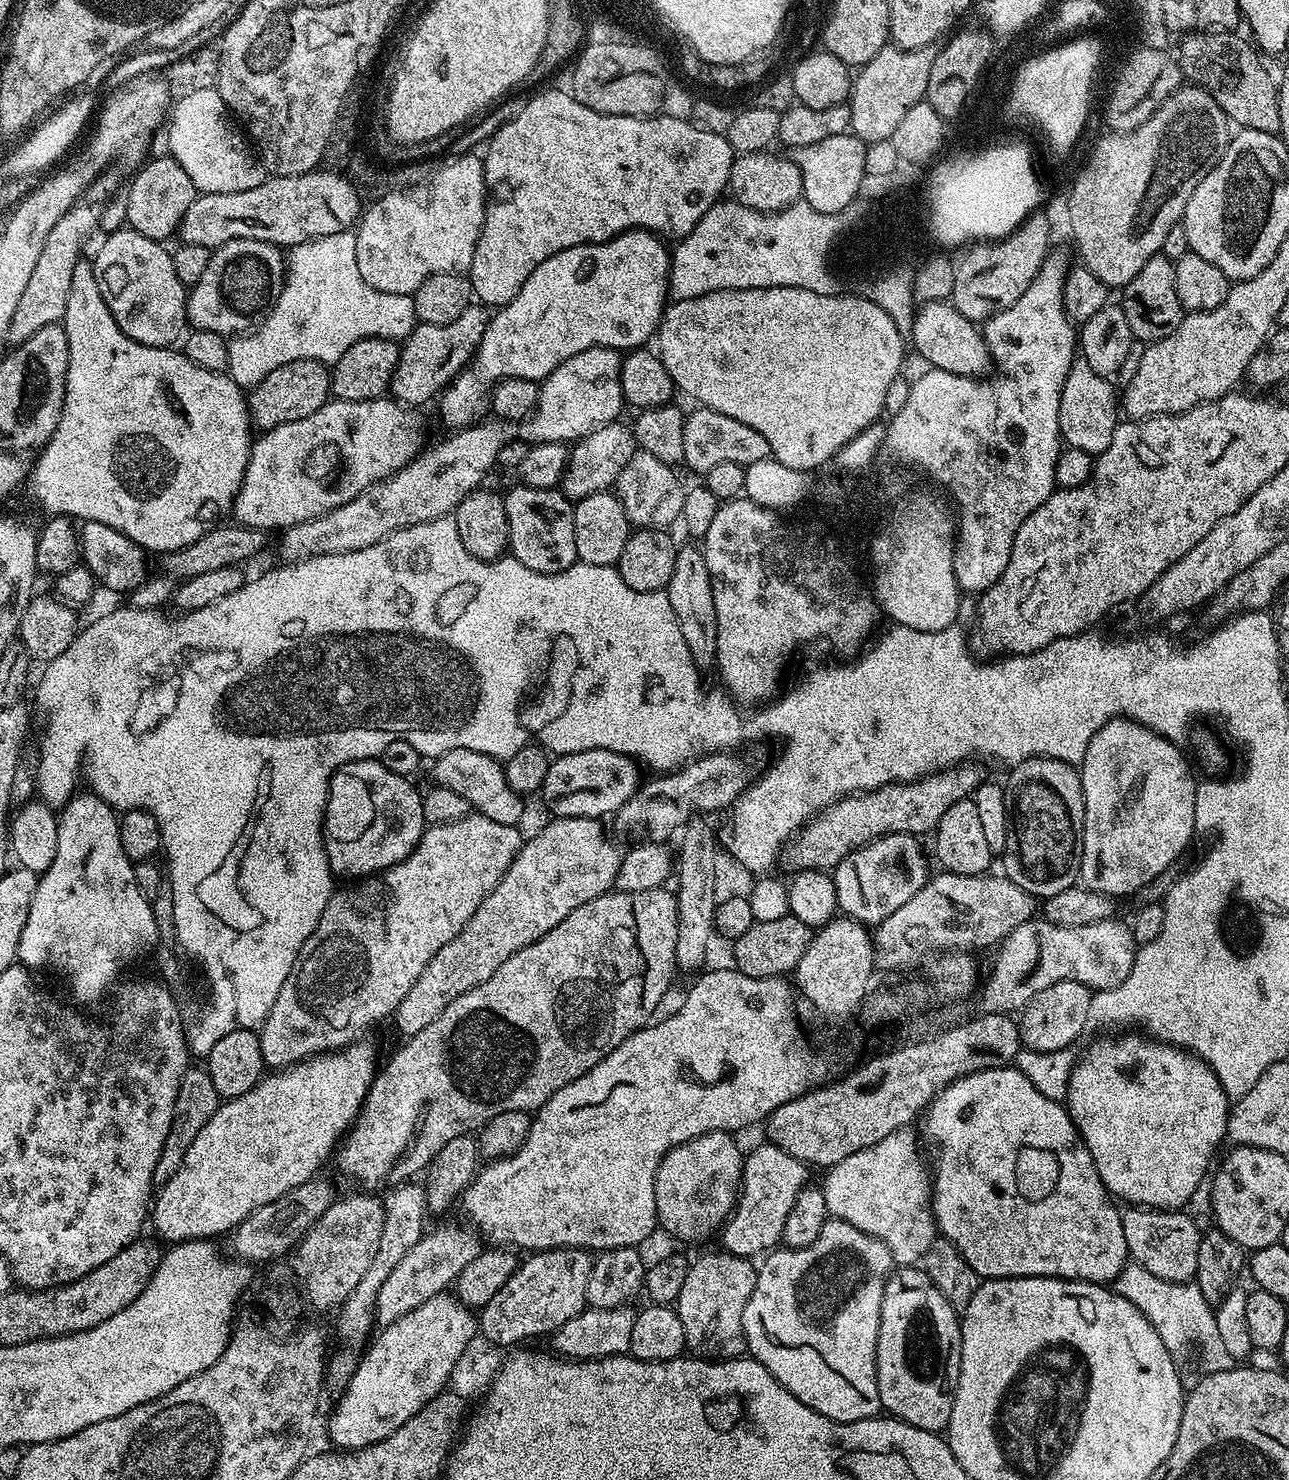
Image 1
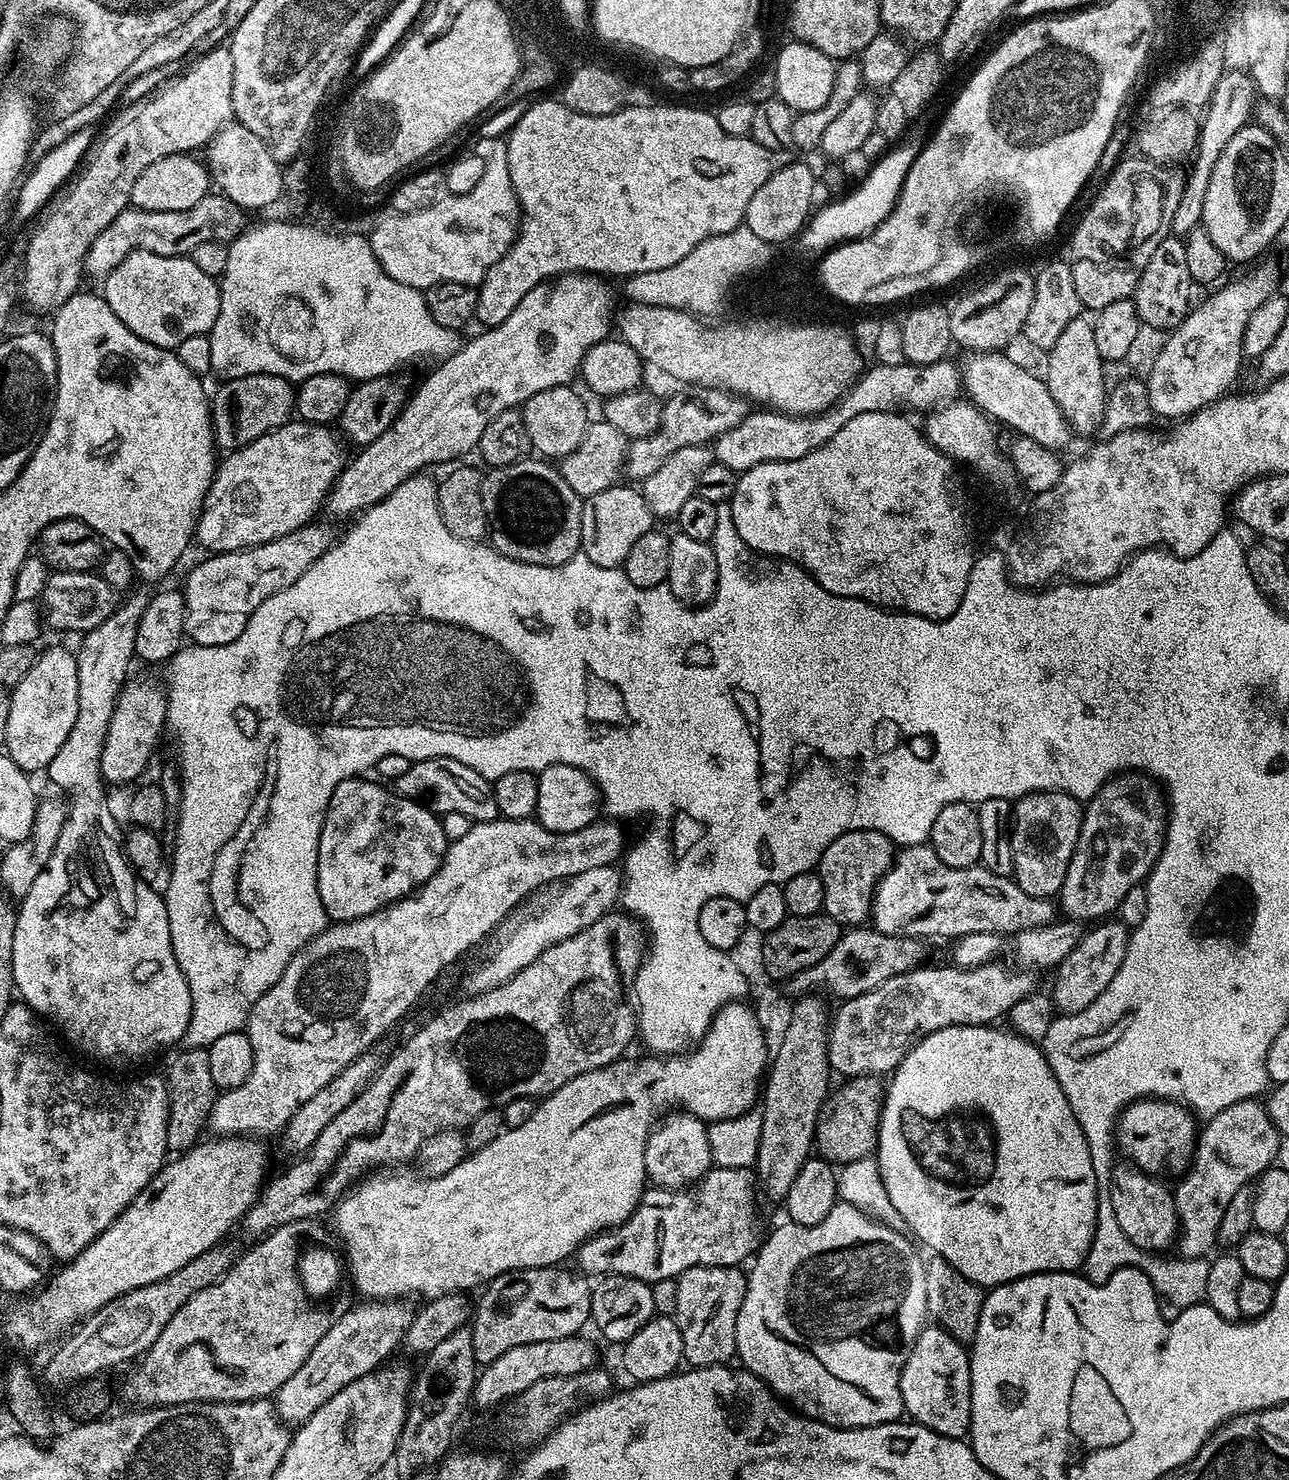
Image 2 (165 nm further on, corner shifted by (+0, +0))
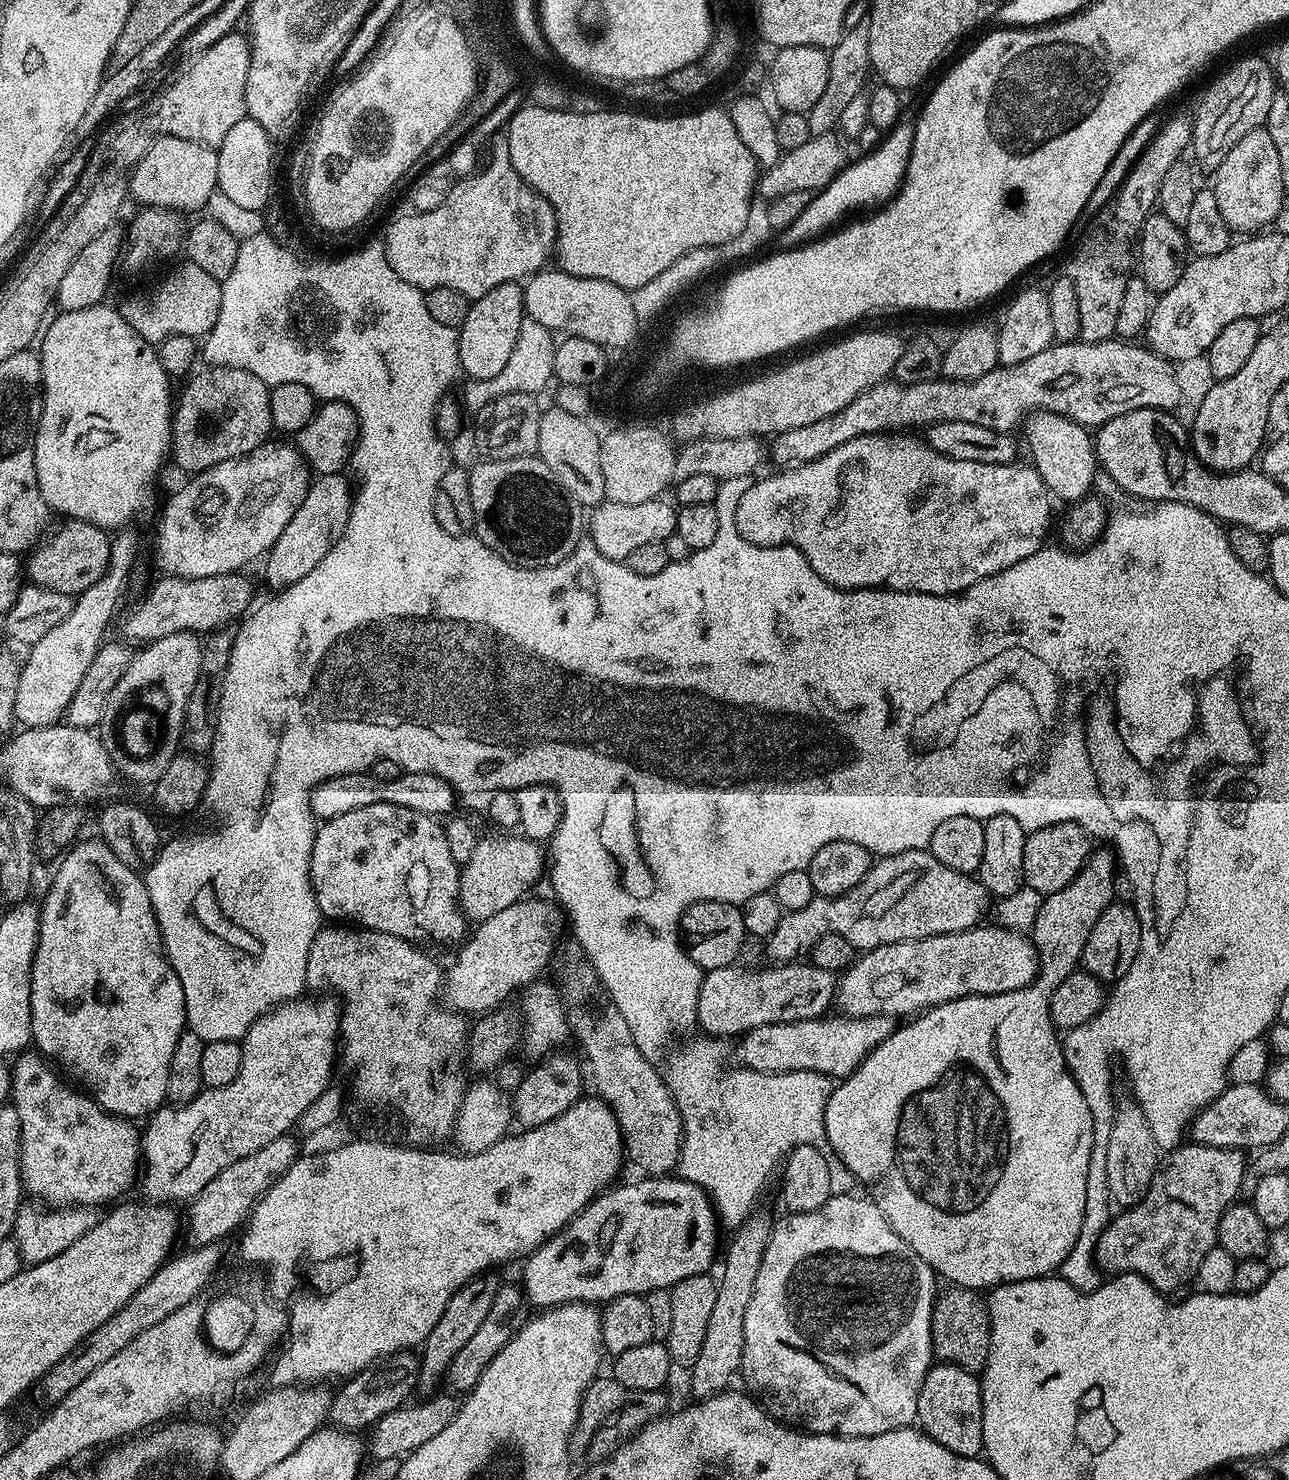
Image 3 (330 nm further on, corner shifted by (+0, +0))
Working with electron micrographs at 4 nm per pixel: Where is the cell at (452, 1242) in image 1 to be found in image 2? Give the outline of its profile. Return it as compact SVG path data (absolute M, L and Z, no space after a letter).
M403 1299L391 1302L360 1303L364 1304L358 1305L357 1308L356 1305L349 1307L347 1312L339 1313L333 1319L330 1330L326 1330L326 1334L322 1334L322 1342L318 1342L318 1346L314 1346L314 1350L310 1350L310 1358L306 1358L306 1362L302 1362L302 1366L298 1366L297 1373L288 1378L275 1393L276 1410L285 1423L301 1424L308 1420L318 1407L328 1402L339 1390L344 1389L350 1382L354 1382L381 1367L387 1361L384 1359L395 1348L401 1347L406 1330L414 1315L413 1305L408 1305L411 1303L405 1302Z

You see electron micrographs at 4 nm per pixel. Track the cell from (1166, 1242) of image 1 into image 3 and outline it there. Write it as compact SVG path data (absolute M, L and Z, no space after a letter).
M1129 1102L1115 1109L1114 1119L1110 1128L1110 1138L1106 1146L1106 1182L1108 1194L1113 1205L1120 1204L1121 1209L1132 1208L1150 1190L1150 1182L1157 1168L1162 1163L1162 1150L1156 1145L1154 1134L1150 1130L1150 1122L1146 1122L1146 1114L1142 1114L1139 1104Z

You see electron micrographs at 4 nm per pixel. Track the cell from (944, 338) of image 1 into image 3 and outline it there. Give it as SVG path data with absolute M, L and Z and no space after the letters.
M1037 410L1025 419L1023 432L1028 439L1028 448L1032 451L1031 467L1036 469L1049 493L1057 501L1075 502L1085 499L1093 491L1094 474L1098 469L1096 445L1085 425L1062 414Z

